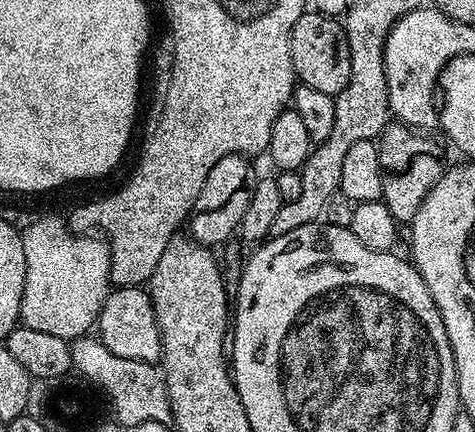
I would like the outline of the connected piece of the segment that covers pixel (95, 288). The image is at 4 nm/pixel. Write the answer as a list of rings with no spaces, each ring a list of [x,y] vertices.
[[[46,215],[21,235],[25,250],[25,290],[21,294],[19,311],[21,324],[68,342],[88,335],[96,327],[101,306],[113,288],[111,250],[106,239],[95,234],[76,234],[64,221],[62,224]]]

